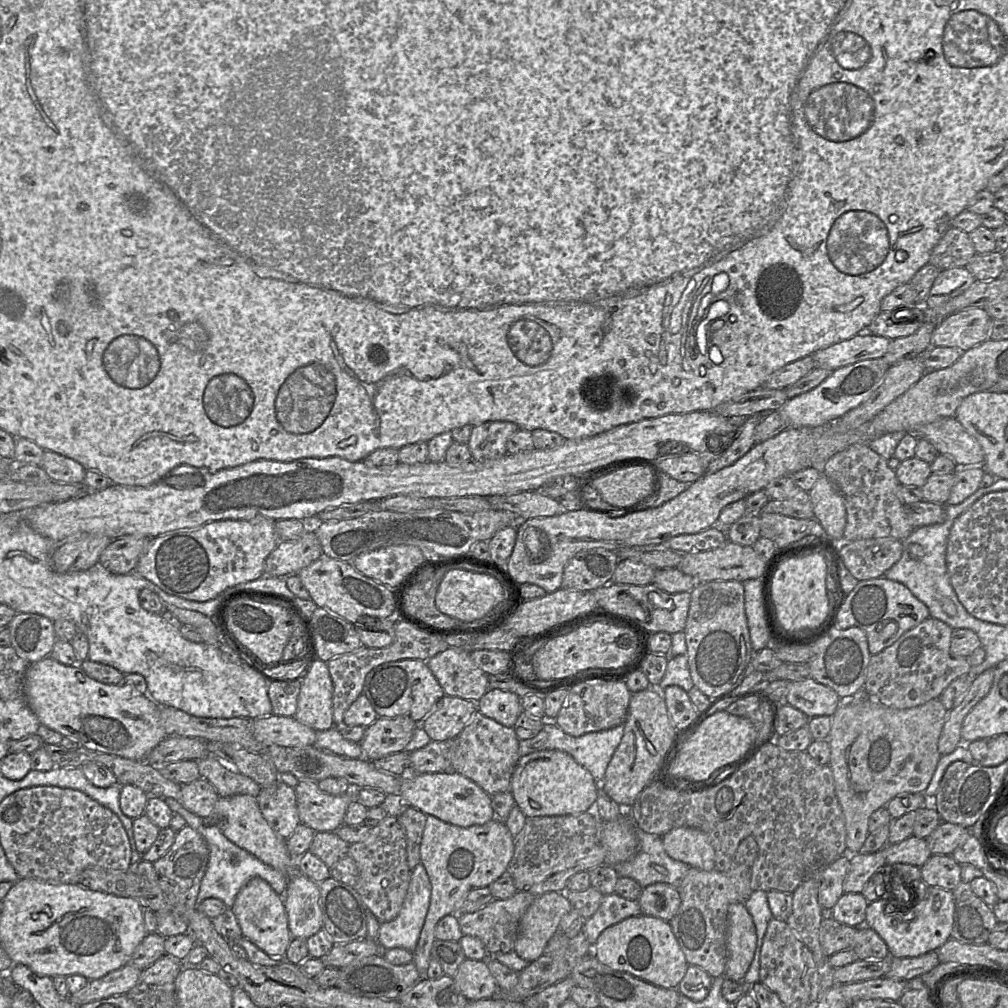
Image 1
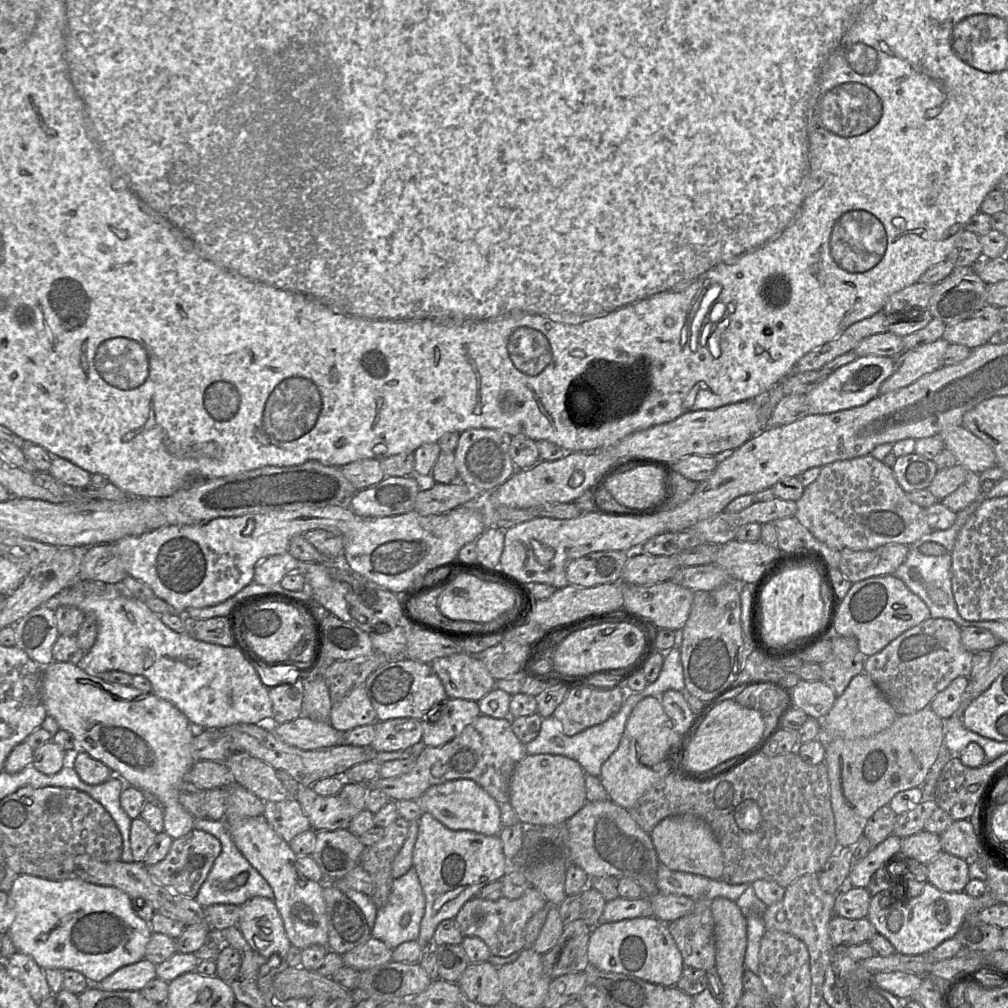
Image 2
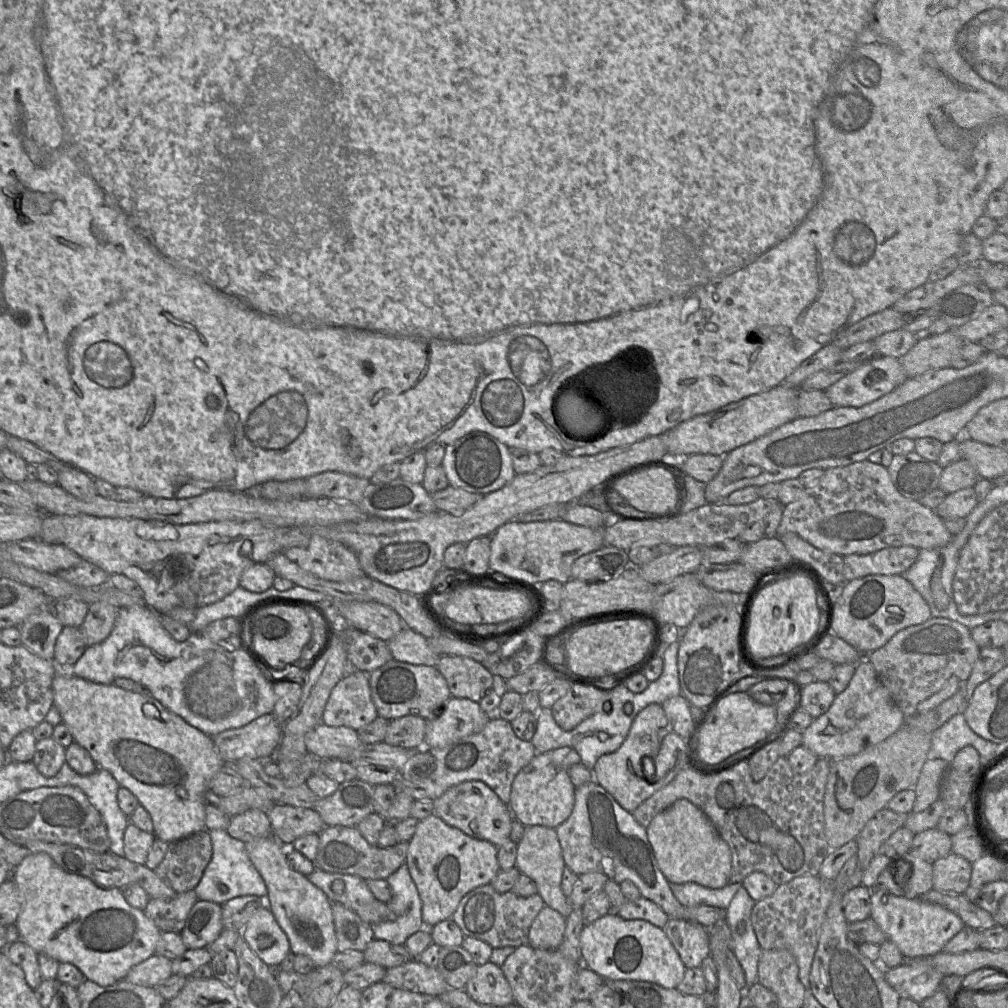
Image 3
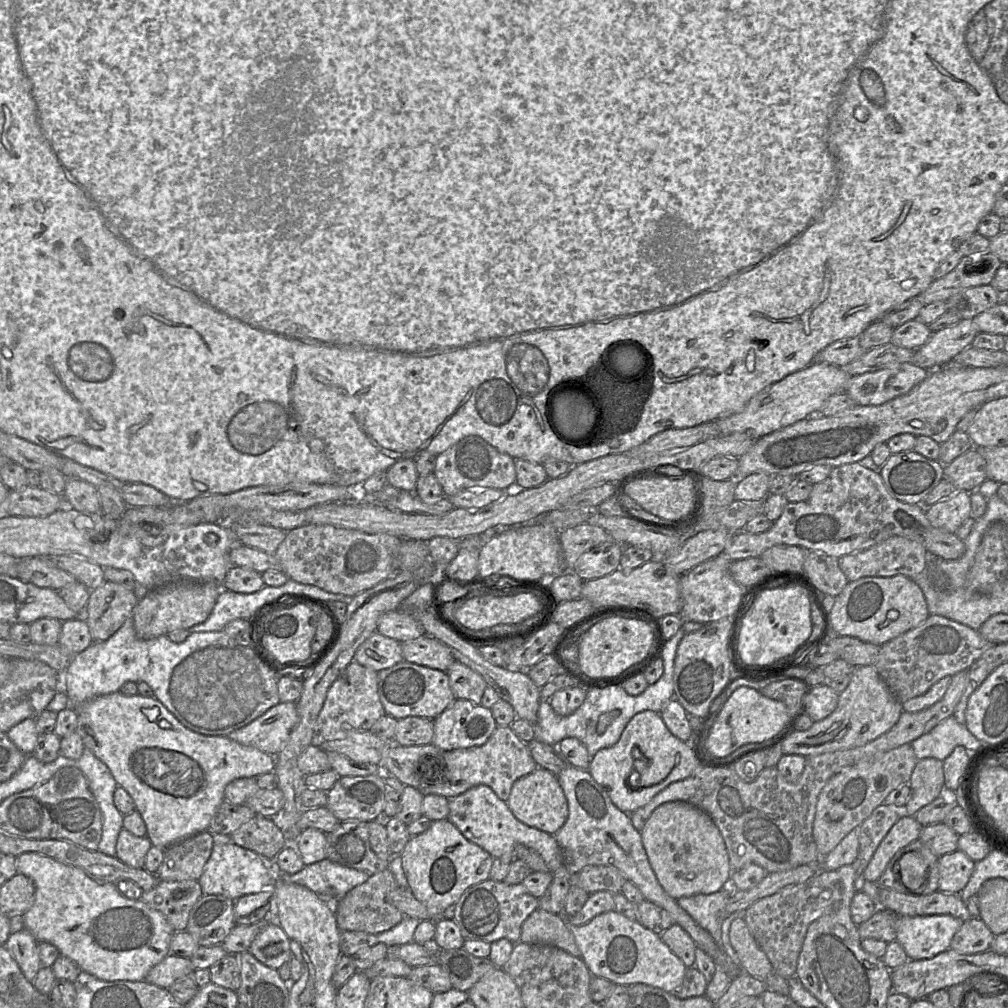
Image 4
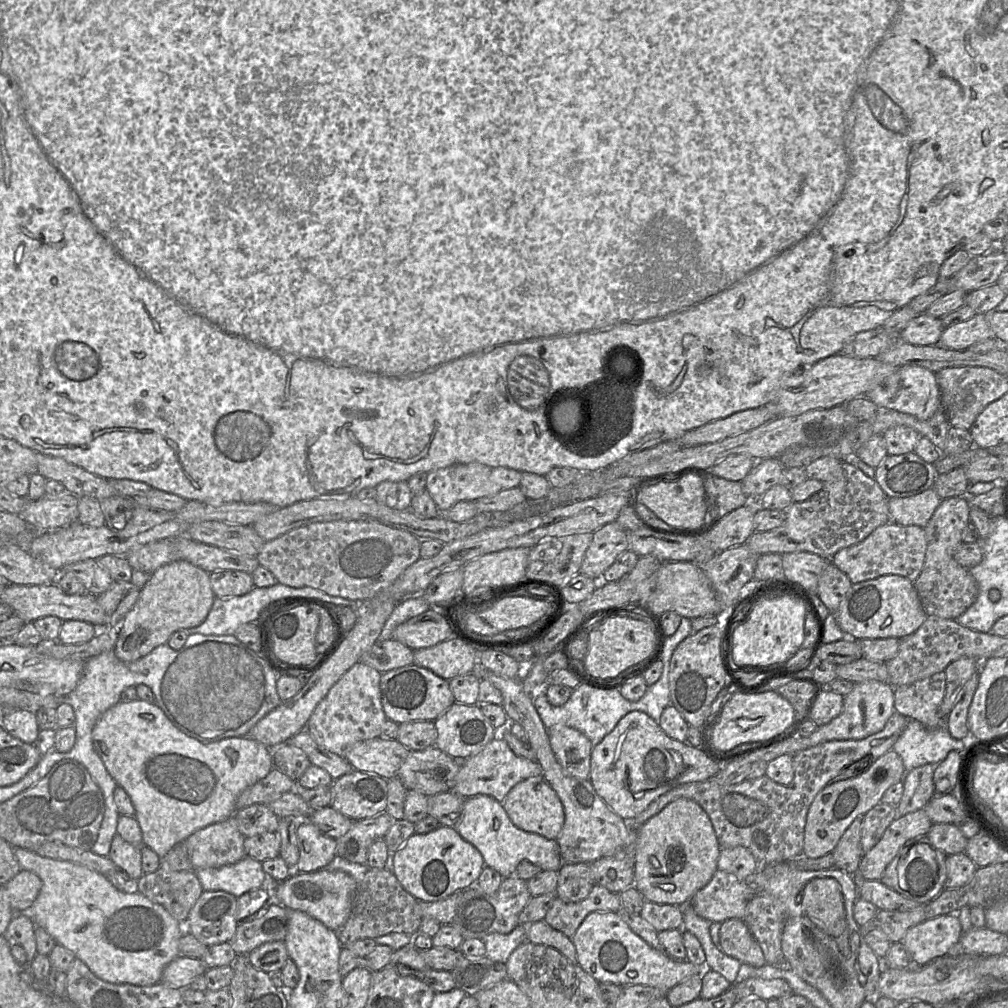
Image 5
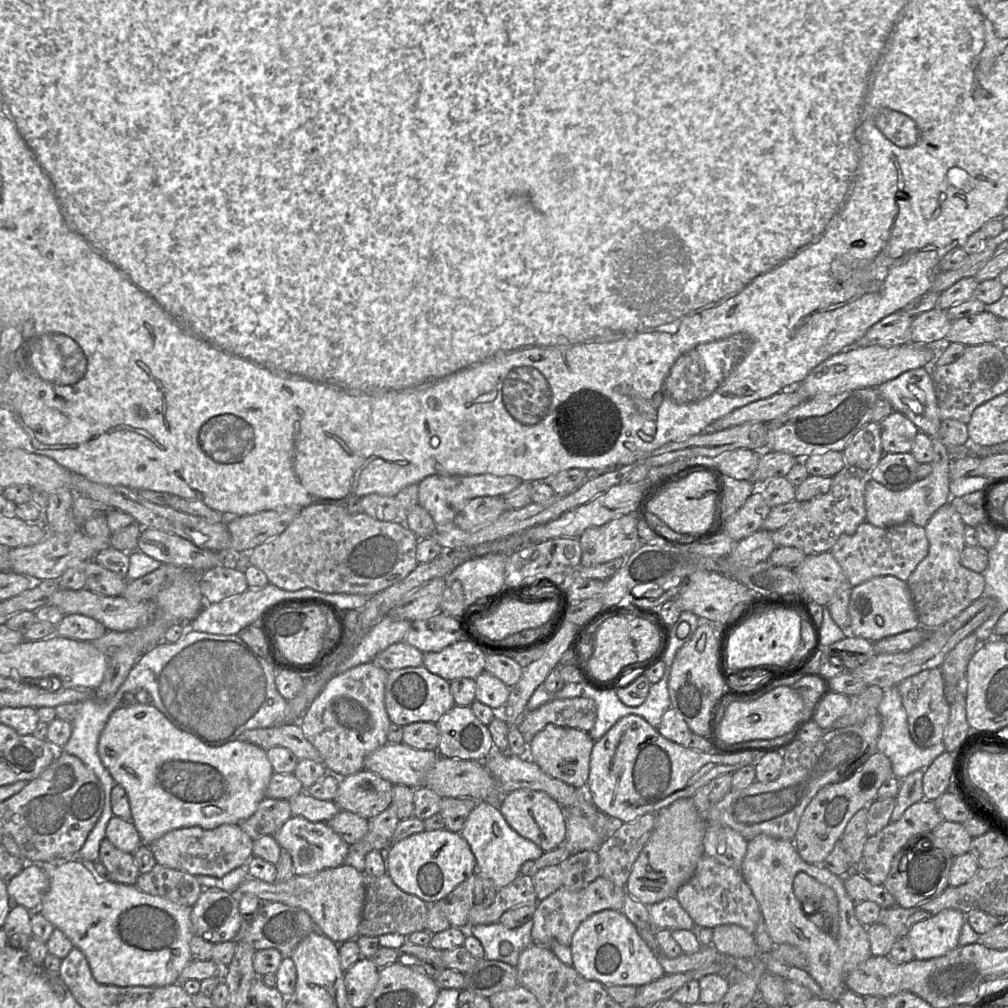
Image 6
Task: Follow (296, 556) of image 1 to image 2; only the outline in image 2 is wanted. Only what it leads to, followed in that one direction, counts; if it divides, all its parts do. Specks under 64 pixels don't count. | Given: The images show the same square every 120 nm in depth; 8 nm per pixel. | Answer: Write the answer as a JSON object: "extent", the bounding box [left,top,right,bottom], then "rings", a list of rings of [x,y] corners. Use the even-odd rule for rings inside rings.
{"extent":[253,551,300,586],"rings":[[[288,551],[259,560],[254,569],[253,582],[271,586],[281,582],[284,576],[300,570],[300,561]]]}

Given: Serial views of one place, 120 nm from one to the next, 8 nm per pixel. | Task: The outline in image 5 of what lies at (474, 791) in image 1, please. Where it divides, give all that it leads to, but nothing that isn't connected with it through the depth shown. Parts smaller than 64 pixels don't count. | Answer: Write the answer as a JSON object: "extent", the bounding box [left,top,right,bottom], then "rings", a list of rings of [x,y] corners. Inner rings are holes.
{"extent":[454,794,563,878],"rings":[[[485,794],[464,799],[461,815],[454,828],[479,850],[485,865],[498,871],[504,878],[514,876],[515,869],[522,860],[531,861],[541,870],[557,872],[563,864],[556,840],[519,829],[509,818],[502,803]]]}

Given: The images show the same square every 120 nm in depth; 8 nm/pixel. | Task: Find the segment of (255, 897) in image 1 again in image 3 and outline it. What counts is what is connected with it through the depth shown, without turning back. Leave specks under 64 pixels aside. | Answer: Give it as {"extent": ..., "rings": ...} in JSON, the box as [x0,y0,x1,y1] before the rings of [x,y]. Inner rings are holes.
{"extent":[241,904,290,966],"rings":[[[266,904],[251,916],[241,930],[241,936],[250,949],[269,966],[279,966],[290,953],[288,937]]]}

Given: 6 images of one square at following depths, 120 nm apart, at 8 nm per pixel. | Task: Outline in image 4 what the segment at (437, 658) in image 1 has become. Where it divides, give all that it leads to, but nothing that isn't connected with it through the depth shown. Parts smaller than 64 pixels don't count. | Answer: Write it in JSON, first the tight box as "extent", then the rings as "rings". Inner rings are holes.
{"extent":[446,661,488,704],"rings":[[[455,661],[446,673],[456,699],[466,699],[475,704],[481,703],[482,695],[488,685],[479,673],[458,661]]]}

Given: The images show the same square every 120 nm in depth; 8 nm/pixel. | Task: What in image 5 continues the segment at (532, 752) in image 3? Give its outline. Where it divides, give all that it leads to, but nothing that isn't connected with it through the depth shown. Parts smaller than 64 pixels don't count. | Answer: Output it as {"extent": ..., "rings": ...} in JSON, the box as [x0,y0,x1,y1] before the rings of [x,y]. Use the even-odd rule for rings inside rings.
{"extent":[447,734,543,803],"rings":[[[499,734],[479,752],[460,762],[461,768],[453,789],[447,792],[454,792],[463,798],[485,794],[502,803],[508,792],[519,782],[527,778],[543,776],[542,768],[536,760],[516,755]]]}

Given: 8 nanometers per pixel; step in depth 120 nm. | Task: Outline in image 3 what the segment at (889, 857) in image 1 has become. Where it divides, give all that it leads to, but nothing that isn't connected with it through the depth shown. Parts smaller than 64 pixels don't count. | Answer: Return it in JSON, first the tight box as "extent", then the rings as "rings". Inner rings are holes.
{"extent":[911,827,952,862],"rings":[[[937,827],[916,833],[911,852],[926,861],[934,862],[952,853],[951,836]]]}

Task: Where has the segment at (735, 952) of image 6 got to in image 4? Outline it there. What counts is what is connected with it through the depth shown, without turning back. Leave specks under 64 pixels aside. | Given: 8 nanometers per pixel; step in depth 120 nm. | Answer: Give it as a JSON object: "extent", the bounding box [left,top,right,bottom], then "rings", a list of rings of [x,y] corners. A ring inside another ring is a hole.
{"extent":[729,918,773,980],"rings":[[[743,918],[732,921],[729,937],[739,957],[742,970],[758,979],[765,980],[773,970],[772,964],[757,944]]]}

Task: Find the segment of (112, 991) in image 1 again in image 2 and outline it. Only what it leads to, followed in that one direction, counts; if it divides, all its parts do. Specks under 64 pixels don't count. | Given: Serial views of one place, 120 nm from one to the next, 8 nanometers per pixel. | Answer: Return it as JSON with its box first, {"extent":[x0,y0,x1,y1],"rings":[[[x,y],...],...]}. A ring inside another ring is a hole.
{"extent":[92,959,156,991],"rings":[[[142,959],[136,963],[121,967],[101,982],[92,984],[103,991],[140,991],[156,978],[156,965]]]}

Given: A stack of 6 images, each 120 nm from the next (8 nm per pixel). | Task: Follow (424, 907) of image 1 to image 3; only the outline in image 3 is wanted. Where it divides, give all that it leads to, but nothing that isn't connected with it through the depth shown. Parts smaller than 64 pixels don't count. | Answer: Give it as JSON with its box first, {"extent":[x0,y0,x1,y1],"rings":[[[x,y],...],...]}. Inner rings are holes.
{"extent":[371,864,425,945],"rings":[[[402,864],[386,880],[392,889],[392,899],[386,904],[396,914],[396,920],[371,925],[374,939],[402,945],[408,937],[425,927],[422,919],[422,902],[407,864]]]}

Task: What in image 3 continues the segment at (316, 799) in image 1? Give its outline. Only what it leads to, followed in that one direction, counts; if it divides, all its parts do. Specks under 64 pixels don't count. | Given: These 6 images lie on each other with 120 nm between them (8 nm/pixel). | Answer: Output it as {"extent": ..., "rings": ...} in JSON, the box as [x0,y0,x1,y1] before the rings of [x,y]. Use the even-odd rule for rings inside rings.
{"extent":[314,778,375,826],"rings":[[[358,778],[339,784],[334,793],[319,798],[314,806],[326,826],[357,826],[369,814],[374,812],[375,786]]]}

